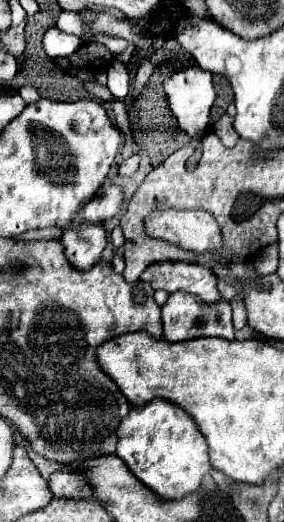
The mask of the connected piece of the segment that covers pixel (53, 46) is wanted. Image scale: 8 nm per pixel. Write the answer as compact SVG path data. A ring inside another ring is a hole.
M50 28L44 36L44 50L50 58L70 56L82 46L82 40L78 36L70 36L58 28Z

